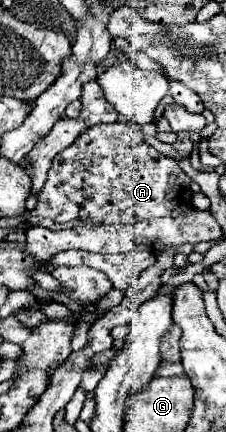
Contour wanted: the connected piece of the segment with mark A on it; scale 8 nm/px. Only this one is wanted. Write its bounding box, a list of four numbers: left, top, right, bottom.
[36,121,192,223]

